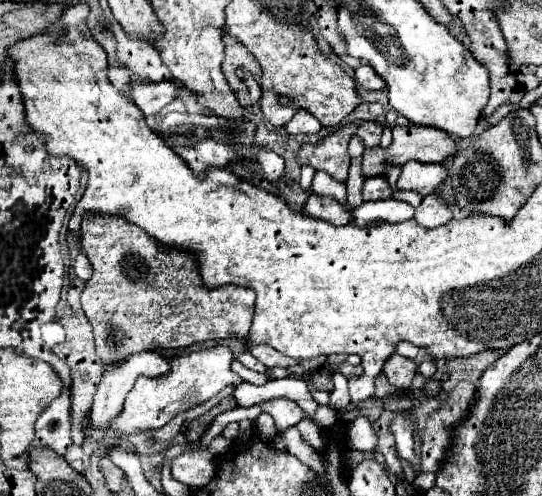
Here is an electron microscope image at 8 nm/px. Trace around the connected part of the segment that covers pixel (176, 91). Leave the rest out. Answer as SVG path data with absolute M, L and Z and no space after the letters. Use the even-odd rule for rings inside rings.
M162 81L162 83L154 83L154 85L142 85L142 87L134 87L132 89L132 101L136 103L136 107L142 111L144 117L156 115L160 113L174 97L180 95L184 87L174 83L174 81Z

